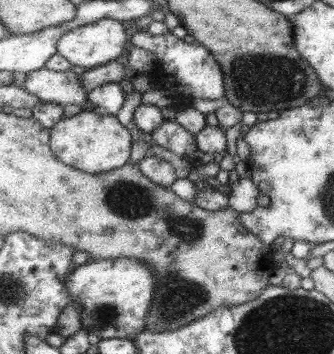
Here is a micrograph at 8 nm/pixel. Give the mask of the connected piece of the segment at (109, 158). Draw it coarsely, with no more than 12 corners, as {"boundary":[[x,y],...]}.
{"boundary":[[83,110],[50,128],[58,160],[83,172],[129,162],[116,115]]}

